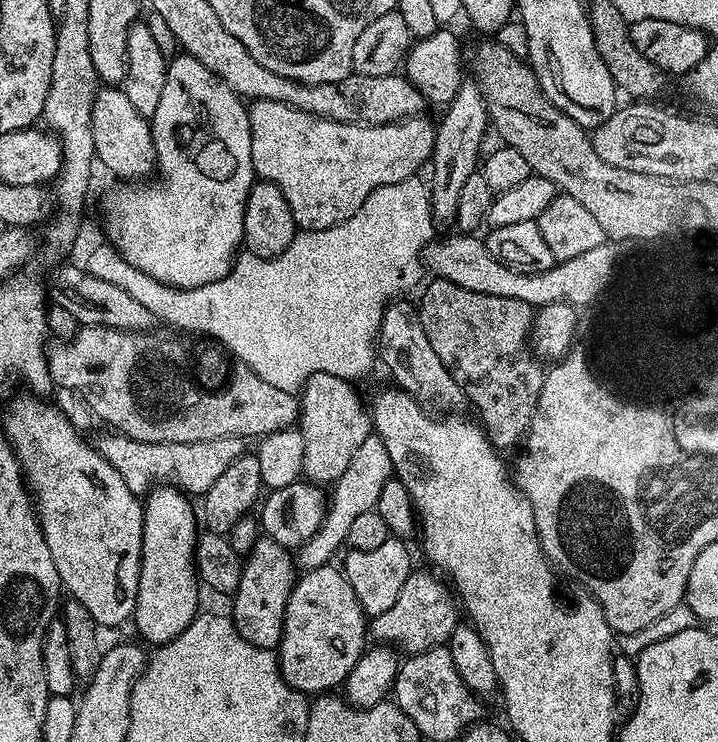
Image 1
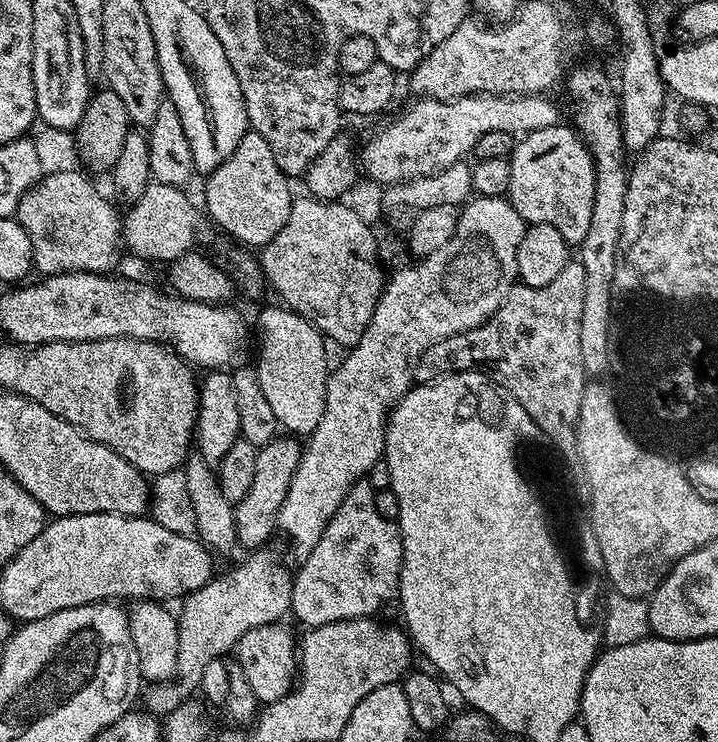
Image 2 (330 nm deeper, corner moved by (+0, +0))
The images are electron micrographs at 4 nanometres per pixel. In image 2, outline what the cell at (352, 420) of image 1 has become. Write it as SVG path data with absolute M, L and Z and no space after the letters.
M284 434L263 445L258 454L258 463L254 469L254 483L246 498L242 498L236 509L236 538L239 547L247 550L256 550L271 538L272 532L277 531L276 519L282 510L282 502L286 502L286 494L290 490L290 482L298 470L302 444L299 439Z

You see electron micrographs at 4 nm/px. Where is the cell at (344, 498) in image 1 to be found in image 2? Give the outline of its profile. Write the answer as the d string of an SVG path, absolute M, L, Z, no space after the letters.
M256 550L249 560L244 560L232 576L220 576L209 580L206 586L194 590L183 597L179 605L178 623L178 666L171 682L156 682L148 692L147 711L152 714L172 714L188 695L199 689L202 682L202 670L206 662L227 657L236 647L236 643L249 630L258 626L274 624L285 619L292 607L291 571L276 565L276 560L268 550Z

